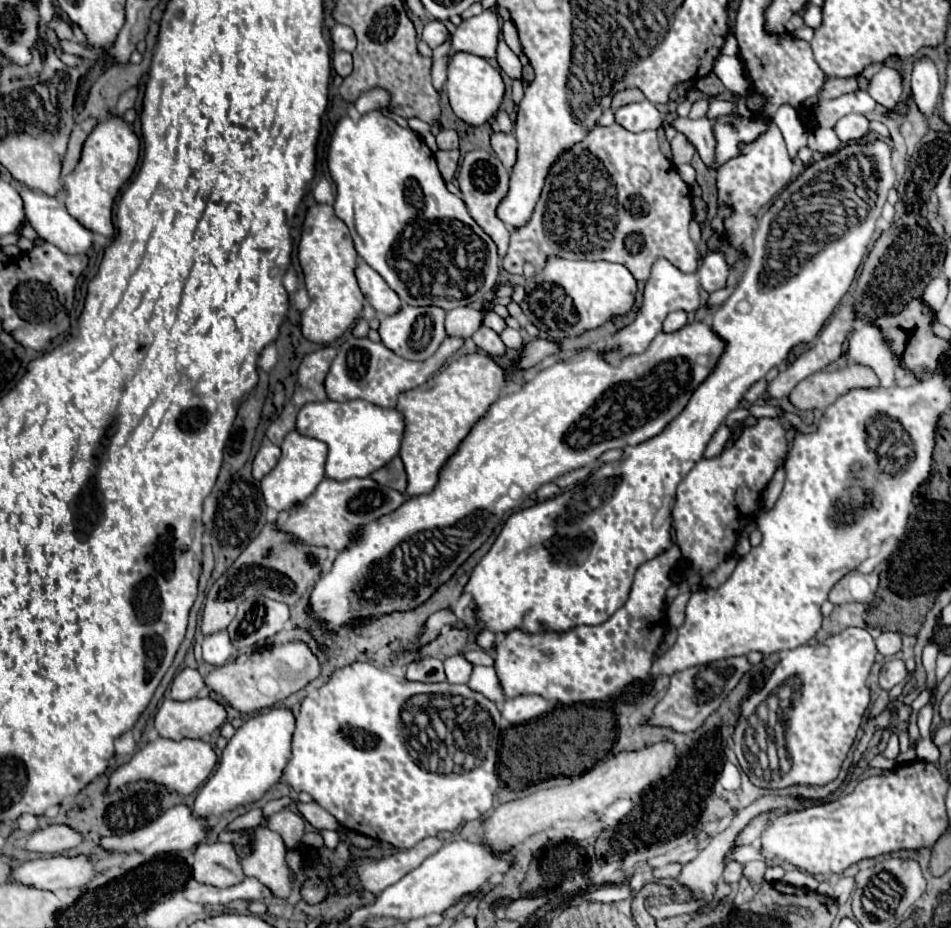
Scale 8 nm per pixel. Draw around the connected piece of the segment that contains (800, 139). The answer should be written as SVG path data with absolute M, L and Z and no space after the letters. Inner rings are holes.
M785 103L773 115L773 123L781 129L783 139L787 143L787 149L789 149L789 155L795 157L797 151L799 151L799 147L807 145L807 137L809 137L807 131L805 131L805 127L803 127L799 111L791 103Z

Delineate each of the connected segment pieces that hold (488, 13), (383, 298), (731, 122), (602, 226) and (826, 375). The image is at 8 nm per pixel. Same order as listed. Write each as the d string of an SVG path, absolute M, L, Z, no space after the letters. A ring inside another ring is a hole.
M495 7L483 9L471 19L463 19L453 33L453 51L467 51L479 57L495 57L499 43L499 15Z
M359 259L357 267L355 267L355 277L357 277L357 283L359 283L365 299L379 315L391 315L391 313L395 313L395 309L399 309L401 299L397 297L397 293L363 259Z
M719 115L713 119L713 135L715 135L715 157L711 163L711 171L723 167L729 159L739 157L741 143L753 143L767 131L767 123L763 117L741 117L741 115Z
M615 123L609 127L597 125L579 145L575 145L575 149L563 153L563 157L551 167L533 217L523 229L515 229L515 233L511 233L511 245L501 267L507 273L523 273L523 263L529 261L535 269L543 269L545 259L549 255L557 255L563 259L621 263L637 281L645 281L655 259L665 257L681 271L691 273L699 265L697 247L687 231L691 219L693 205L689 187L681 181L673 163L659 151L655 131L627 133Z
M849 363L845 369L821 371L801 381L789 395L799 409L825 409L851 389L877 389L879 379L871 367Z

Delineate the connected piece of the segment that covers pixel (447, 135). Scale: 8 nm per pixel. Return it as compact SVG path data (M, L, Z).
M443 129L435 139L437 139L439 149L457 149L459 147L459 137L453 129Z

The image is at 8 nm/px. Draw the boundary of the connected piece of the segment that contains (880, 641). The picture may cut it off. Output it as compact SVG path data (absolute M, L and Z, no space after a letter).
M881 631L881 635L877 637L877 651L885 657L893 657L901 651L901 635L893 631Z

